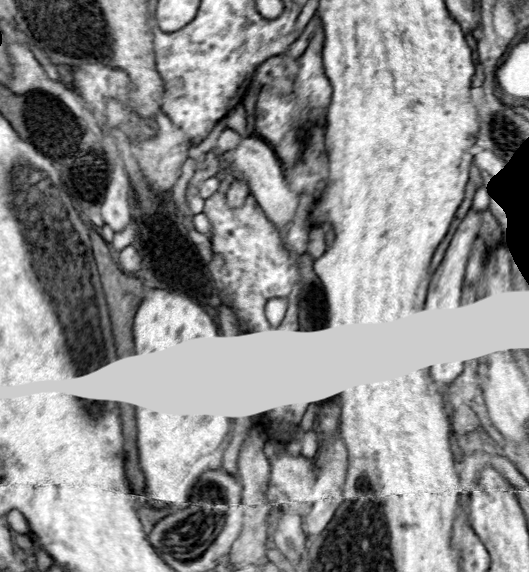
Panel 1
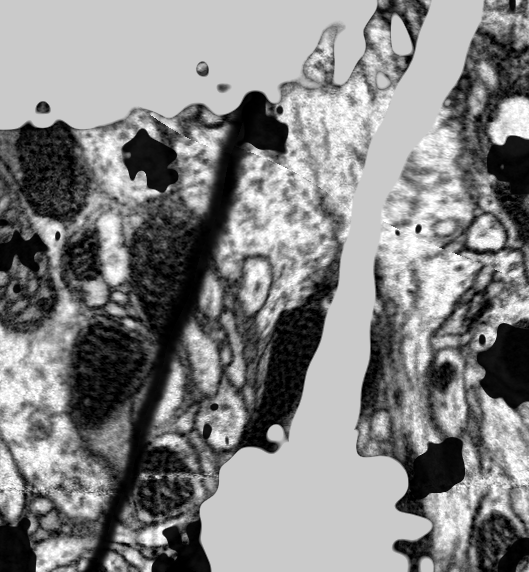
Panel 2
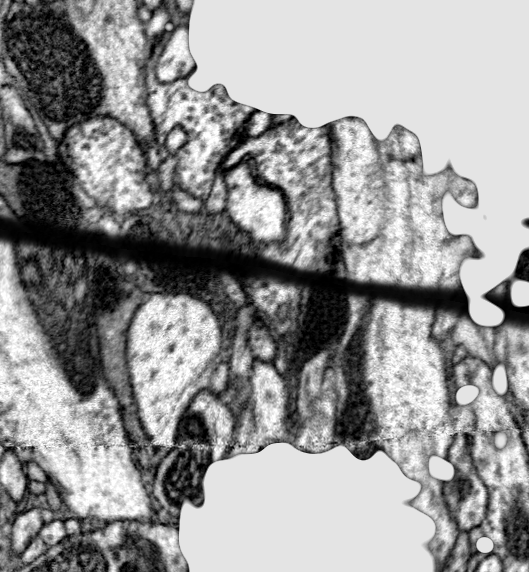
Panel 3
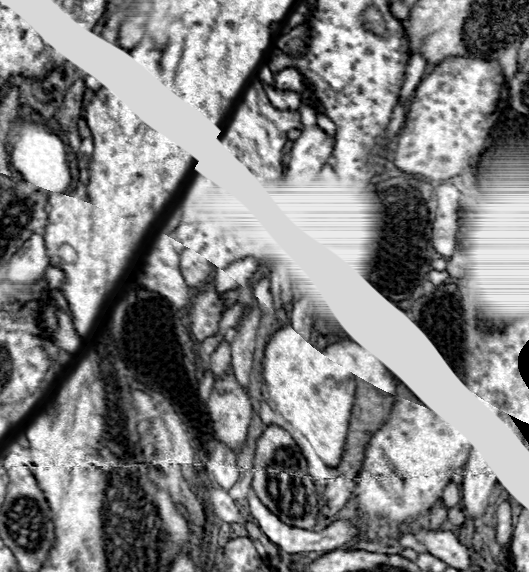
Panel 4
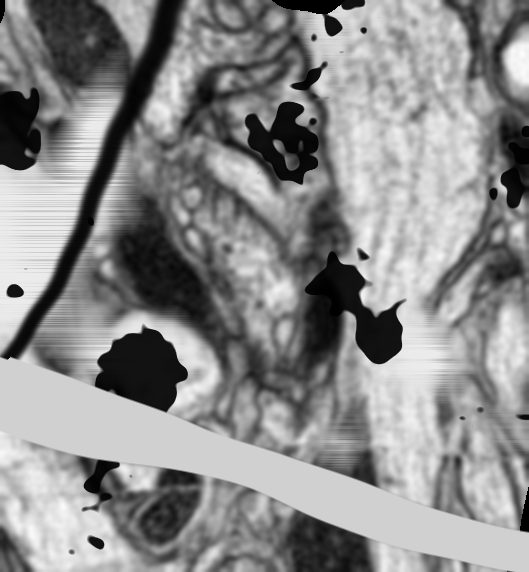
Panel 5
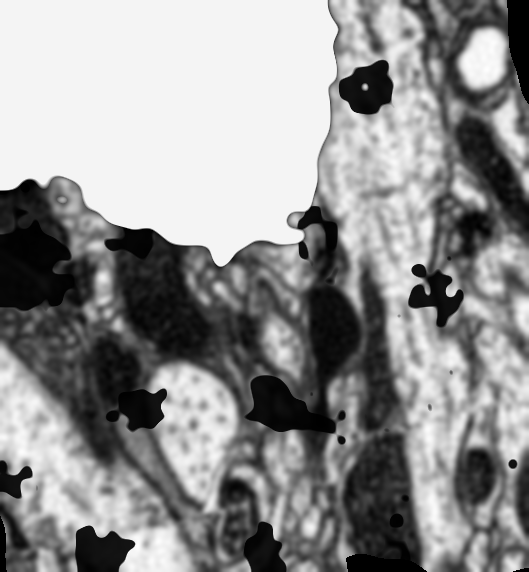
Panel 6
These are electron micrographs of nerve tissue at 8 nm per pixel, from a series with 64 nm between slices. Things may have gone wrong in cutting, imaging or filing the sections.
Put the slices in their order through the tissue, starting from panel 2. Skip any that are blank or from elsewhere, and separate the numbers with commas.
2, 4, 6, 3, 5, 1

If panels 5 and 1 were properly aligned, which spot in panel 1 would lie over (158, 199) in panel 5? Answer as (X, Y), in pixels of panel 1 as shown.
(176, 190)

